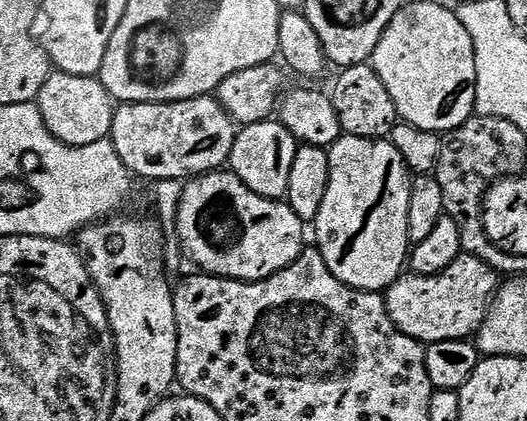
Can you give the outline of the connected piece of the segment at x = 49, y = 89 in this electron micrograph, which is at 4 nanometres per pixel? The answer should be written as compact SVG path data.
M51 72L48 80L44 80L44 88L40 88L36 105L48 132L52 132L52 136L64 144L96 144L96 140L104 140L110 136L116 102L97 77Z

